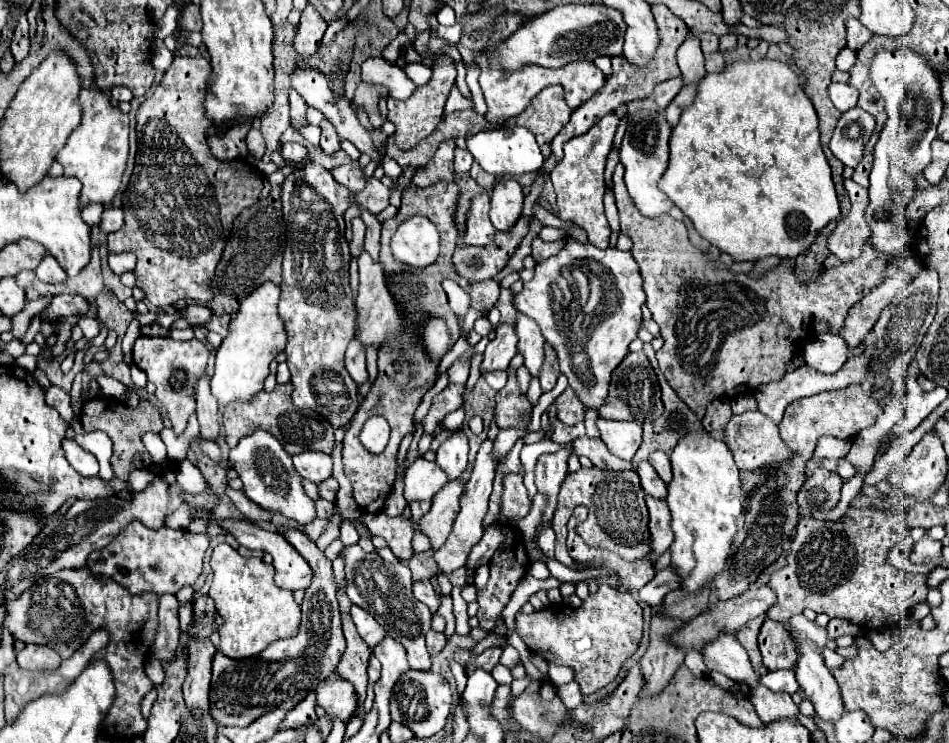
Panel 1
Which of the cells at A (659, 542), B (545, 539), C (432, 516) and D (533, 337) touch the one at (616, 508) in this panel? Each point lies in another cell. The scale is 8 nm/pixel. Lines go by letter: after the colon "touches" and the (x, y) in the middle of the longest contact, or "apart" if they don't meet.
A: touches (647, 527)
B: touches (554, 541)
C: apart
D: apart

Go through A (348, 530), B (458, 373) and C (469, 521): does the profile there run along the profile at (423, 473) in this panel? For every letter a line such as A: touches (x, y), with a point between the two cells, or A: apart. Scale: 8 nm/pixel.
A: apart
B: apart
C: apart

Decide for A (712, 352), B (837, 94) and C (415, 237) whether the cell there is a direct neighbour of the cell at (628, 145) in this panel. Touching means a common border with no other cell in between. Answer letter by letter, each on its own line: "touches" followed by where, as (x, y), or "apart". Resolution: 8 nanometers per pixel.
A: touches (632, 200)
B: apart
C: apart

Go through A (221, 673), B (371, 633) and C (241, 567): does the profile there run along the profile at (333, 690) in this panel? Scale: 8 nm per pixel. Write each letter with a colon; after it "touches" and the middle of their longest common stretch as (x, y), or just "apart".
A: touches (323, 681)
B: apart
C: apart

